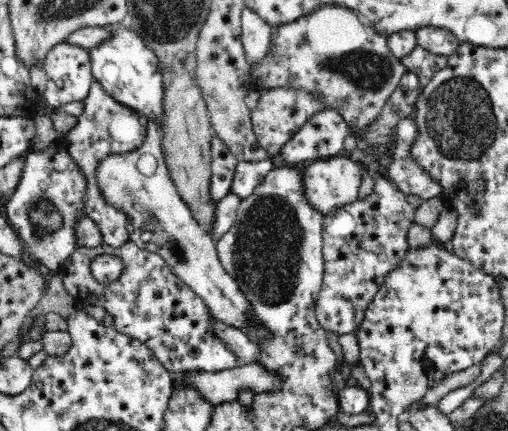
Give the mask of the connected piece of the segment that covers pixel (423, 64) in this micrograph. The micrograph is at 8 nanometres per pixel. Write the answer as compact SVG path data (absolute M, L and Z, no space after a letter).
M417 45L407 57L402 57L400 60L407 71L415 72L419 78L419 93L421 94L435 72L447 65L448 57L435 55Z

